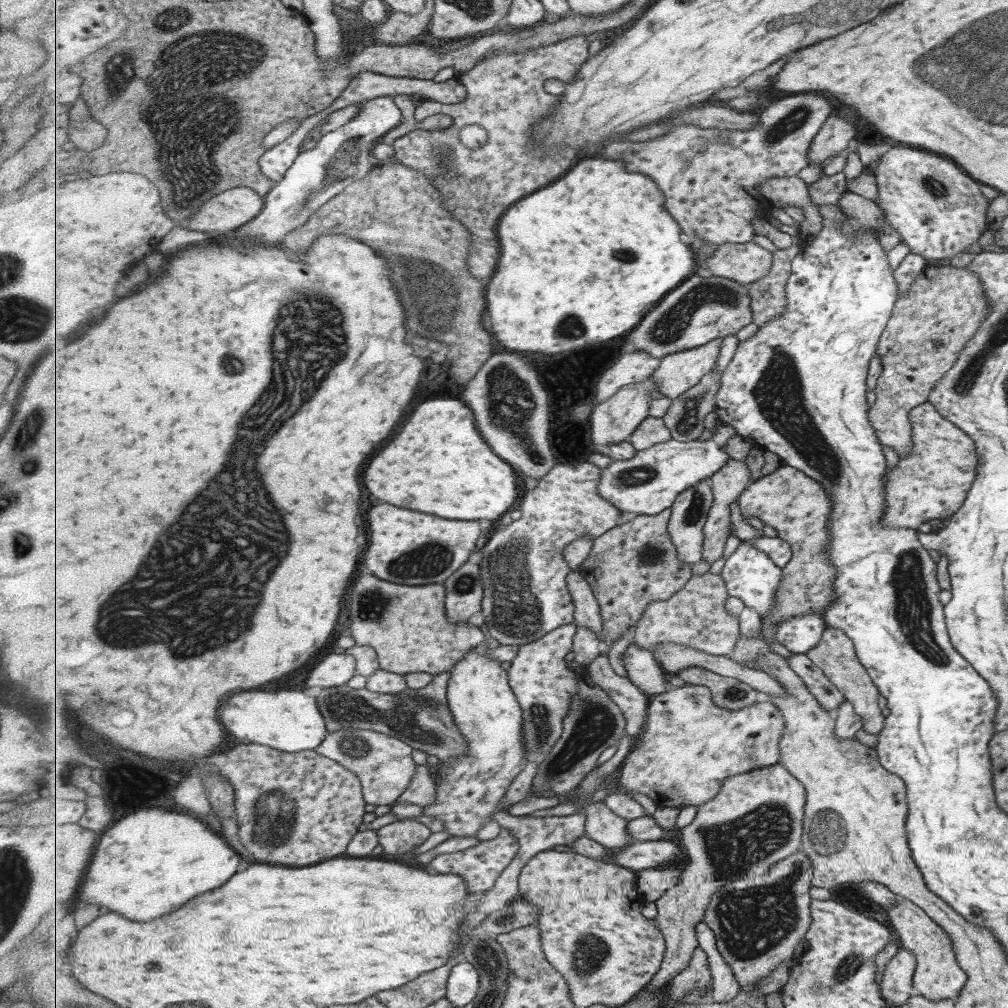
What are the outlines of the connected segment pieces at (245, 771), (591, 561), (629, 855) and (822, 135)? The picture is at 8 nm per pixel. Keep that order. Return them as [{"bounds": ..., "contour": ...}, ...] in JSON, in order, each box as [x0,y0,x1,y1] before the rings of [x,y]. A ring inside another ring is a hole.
[{"bounds":[217,744,367,866],"contour":[[[259,744],[237,746],[235,750],[227,752],[227,764],[219,767],[217,772],[235,786],[239,840],[257,860],[289,866],[319,864],[323,860],[346,856],[349,843],[363,829],[367,801],[360,777],[316,749],[289,753]]]},{"bounds":[579,508,693,654],"contour":[[[672,508],[657,515],[641,515],[605,532],[593,541],[592,550],[579,572],[589,581],[604,617],[605,638],[602,654],[610,654],[613,643],[629,627],[636,626],[649,603],[673,598],[693,576],[691,564],[682,562],[669,532]]]},{"bounds":[610,840,685,871],"contour":[[[661,840],[638,841],[623,850],[613,850],[610,854],[612,862],[633,871],[661,867],[685,856],[681,846]]]},{"bounds":[809,116,855,164],"contour":[[[829,116],[817,131],[809,153],[809,164],[822,164],[829,157],[841,154],[854,141],[855,128],[841,116]]]}]

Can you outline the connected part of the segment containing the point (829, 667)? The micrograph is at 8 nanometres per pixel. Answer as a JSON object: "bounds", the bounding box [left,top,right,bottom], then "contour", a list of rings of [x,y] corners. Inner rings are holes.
{"bounds":[806,627,884,734],"contour":[[[826,627],[820,642],[806,655],[809,656],[817,668],[823,671],[825,677],[835,685],[835,688],[843,694],[846,700],[851,702],[857,716],[860,716],[860,720],[863,722],[862,729],[867,734],[878,734],[879,730],[883,728],[884,720],[879,704],[877,704],[877,698],[880,694],[864,665],[860,663],[859,658],[856,656],[855,646],[849,640],[849,637],[841,633],[840,629]]]}

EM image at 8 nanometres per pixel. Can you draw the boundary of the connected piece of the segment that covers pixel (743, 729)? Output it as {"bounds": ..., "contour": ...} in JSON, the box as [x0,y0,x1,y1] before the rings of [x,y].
{"bounds":[619,684,785,809],"contour":[[[679,684],[677,688],[671,688],[663,694],[653,697],[650,701],[650,707],[648,710],[648,721],[644,732],[639,736],[640,741],[636,744],[636,747],[631,751],[631,754],[626,758],[624,767],[622,768],[619,778],[619,784],[623,790],[628,789],[631,791],[639,791],[645,793],[652,800],[656,801],[656,805],[659,807],[673,807],[683,809],[685,807],[699,807],[709,800],[713,800],[717,794],[719,794],[721,788],[724,787],[725,780],[731,778],[731,776],[737,776],[745,774],[745,772],[751,772],[752,770],[774,766],[781,761],[781,740],[785,734],[785,717],[781,713],[781,709],[777,707],[772,700],[755,703],[751,706],[741,708],[739,710],[731,710],[723,708],[713,700],[712,692],[709,687],[703,685],[691,685],[691,684]]]}

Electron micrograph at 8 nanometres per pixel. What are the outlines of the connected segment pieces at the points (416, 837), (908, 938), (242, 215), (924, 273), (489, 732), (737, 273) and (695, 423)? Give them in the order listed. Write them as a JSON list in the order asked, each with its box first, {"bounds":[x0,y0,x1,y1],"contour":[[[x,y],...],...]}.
[{"bounds":[379,819,431,854],"contour":[[[402,819],[379,829],[379,846],[384,854],[405,854],[425,842],[431,836],[427,826],[411,819]]]},{"bounds":[887,897,966,1001],"contour":[[[902,897],[889,907],[887,916],[893,930],[896,930],[898,946],[911,952],[915,959],[912,977],[914,994],[929,1001],[955,1000],[966,984],[966,975],[957,967],[953,944],[943,928],[935,924],[921,908]]]},{"bounds":[185,186,265,234],"contour":[[[241,186],[225,190],[207,200],[203,212],[195,214],[185,226],[199,232],[227,234],[253,220],[264,208],[265,199],[256,189]]]},{"bounds":[869,264,989,456],"contour":[[[931,264],[921,269],[915,276],[913,284],[901,297],[896,297],[889,320],[877,343],[881,373],[876,379],[875,401],[869,407],[869,421],[872,428],[876,430],[879,443],[891,447],[897,456],[909,455],[913,447],[910,422],[907,419],[908,412],[918,404],[927,401],[931,388],[945,374],[945,371],[953,366],[957,352],[973,336],[981,320],[987,318],[989,305],[987,305],[987,297],[983,295],[983,289],[979,277],[975,277],[973,271],[965,267]]]},{"bounds":[423,647,529,839],"contour":[[[487,647],[473,648],[449,672],[449,708],[469,749],[460,760],[445,765],[447,769],[435,782],[435,804],[423,808],[425,816],[443,820],[447,832],[459,838],[475,839],[475,834],[493,820],[493,814],[506,812],[505,806],[501,806],[505,794],[529,763],[524,737],[524,708],[511,686],[508,665],[487,658],[485,649]]]},{"bounds":[707,241,773,286],"contour":[[[753,241],[723,243],[709,258],[707,267],[713,271],[713,275],[751,286],[772,271],[773,258],[773,252]]]},{"bounds":[663,367,723,442],"contour":[[[717,367],[713,368],[696,387],[689,389],[678,400],[672,402],[663,417],[673,434],[673,440],[691,442],[701,438],[707,414],[716,412],[721,377],[723,373],[717,371]]]}]

